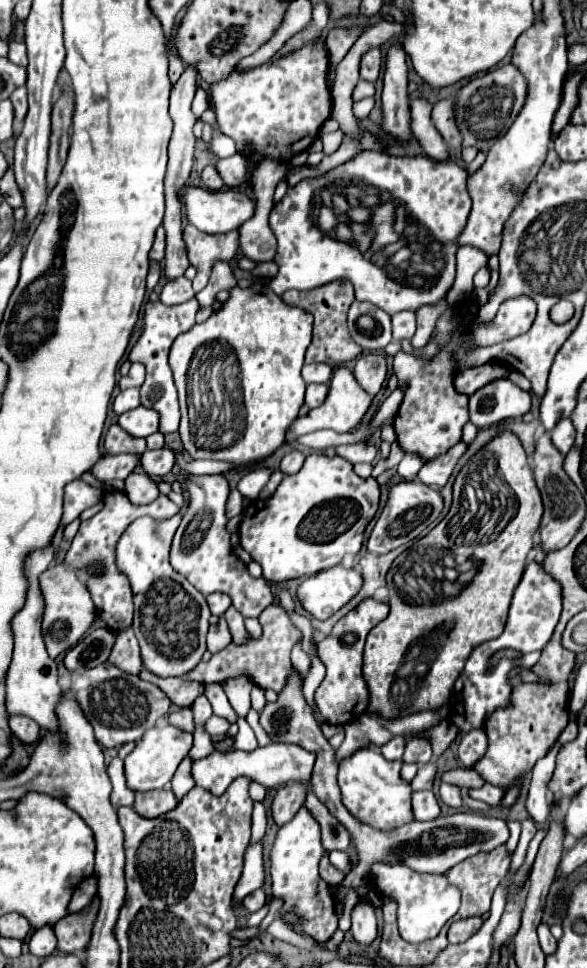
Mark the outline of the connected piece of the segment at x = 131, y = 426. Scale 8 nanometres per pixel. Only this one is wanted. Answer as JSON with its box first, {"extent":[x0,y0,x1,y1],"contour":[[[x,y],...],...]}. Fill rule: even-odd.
{"extent":[118,406,158,436],"contour":[[[138,406],[130,412],[124,412],[120,418],[118,418],[118,424],[122,426],[122,430],[126,430],[128,434],[132,436],[150,436],[154,432],[158,432],[158,414],[150,408],[144,408],[144,406]]]}

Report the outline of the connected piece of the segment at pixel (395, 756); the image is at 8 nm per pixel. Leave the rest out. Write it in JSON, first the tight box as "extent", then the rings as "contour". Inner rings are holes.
{"extent":[382,736,406,760],"contour":[[[394,736],[388,744],[382,746],[382,756],[384,756],[386,760],[402,760],[404,744],[406,744],[406,740],[404,740],[402,736]]]}

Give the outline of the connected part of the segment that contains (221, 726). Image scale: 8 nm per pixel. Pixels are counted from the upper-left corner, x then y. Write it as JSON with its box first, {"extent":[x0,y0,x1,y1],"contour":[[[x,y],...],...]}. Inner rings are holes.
{"extent":[204,716,230,736],"contour":[[[210,716],[204,724],[204,730],[210,734],[210,736],[218,736],[218,734],[226,734],[226,730],[230,728],[230,724],[220,718],[220,716]]]}

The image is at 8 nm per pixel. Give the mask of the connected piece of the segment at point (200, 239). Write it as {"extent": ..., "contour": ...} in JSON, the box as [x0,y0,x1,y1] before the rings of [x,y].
{"extent":[184,224,238,294],"contour":[[[186,224],[184,228],[184,242],[188,248],[190,264],[196,266],[198,274],[194,278],[194,292],[198,294],[212,272],[214,260],[230,262],[238,250],[238,230],[226,234],[204,234],[198,228]]]}

